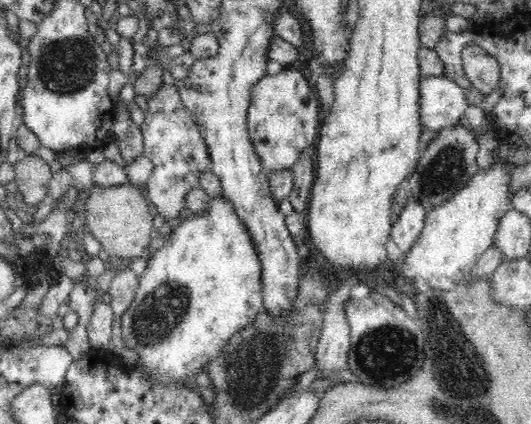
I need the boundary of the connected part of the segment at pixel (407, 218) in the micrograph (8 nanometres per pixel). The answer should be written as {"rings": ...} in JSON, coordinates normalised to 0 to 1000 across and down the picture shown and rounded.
{"rings":[[[768,469],[761,495],[751,505],[746,526],[736,540],[736,561],[748,575],[750,585],[763,601],[798,538],[802,519],[802,493],[787,472]]]}

